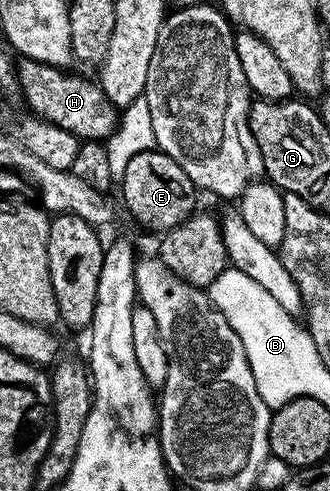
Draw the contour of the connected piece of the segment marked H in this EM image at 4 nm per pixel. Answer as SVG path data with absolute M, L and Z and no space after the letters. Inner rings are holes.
M30 58L17 63L17 76L21 80L21 98L33 109L32 113L43 122L53 122L59 128L71 132L79 140L99 142L112 136L117 130L119 108L107 100L103 88L96 81L68 74L68 69L48 66Z

